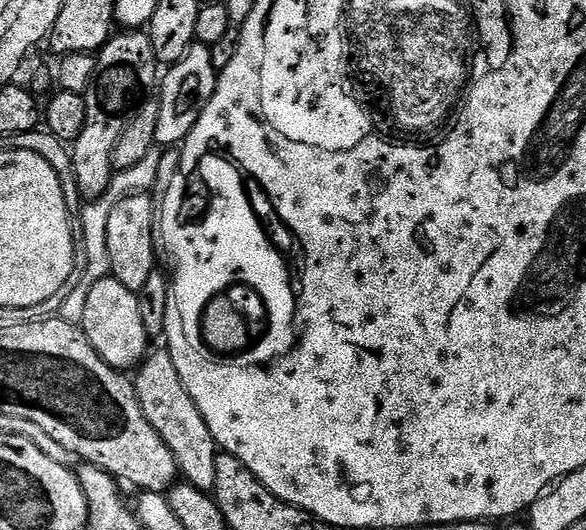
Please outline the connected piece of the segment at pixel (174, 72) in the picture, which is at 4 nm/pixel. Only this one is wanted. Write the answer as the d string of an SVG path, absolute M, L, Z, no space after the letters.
M193 44L181 61L168 66L169 73L159 81L159 123L155 126L155 139L161 147L180 146L189 137L189 132L199 123L199 115L215 95L219 70L209 54L210 46Z

